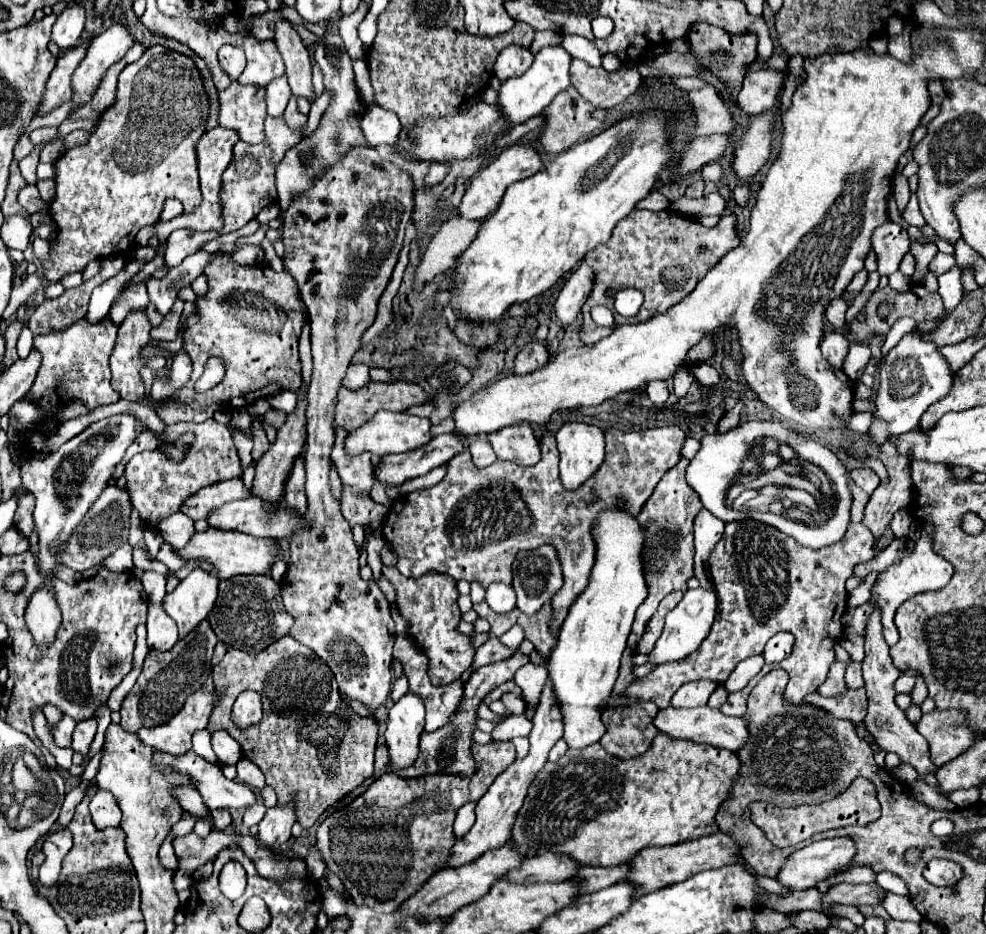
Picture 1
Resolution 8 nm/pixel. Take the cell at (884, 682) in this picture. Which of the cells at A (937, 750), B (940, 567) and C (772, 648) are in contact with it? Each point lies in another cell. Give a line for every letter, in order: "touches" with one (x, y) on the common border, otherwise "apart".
A: touches (928, 746)
B: touches (880, 621)
C: apart

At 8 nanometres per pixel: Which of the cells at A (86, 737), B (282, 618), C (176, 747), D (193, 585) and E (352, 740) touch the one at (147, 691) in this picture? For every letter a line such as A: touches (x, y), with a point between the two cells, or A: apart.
A: apart
B: touches (212, 629)
C: touches (173, 716)
D: touches (194, 627)
E: touches (211, 658)

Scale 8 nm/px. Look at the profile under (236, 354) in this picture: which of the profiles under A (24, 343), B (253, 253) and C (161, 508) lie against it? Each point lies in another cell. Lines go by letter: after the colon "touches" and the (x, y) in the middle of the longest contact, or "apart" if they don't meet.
A: apart
B: touches (241, 264)
C: touches (190, 421)

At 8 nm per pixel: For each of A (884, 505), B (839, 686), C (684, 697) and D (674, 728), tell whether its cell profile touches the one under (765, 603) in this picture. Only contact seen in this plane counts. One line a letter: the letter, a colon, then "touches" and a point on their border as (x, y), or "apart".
A: touches (869, 529)
B: touches (827, 676)
C: touches (692, 681)
D: touches (730, 715)

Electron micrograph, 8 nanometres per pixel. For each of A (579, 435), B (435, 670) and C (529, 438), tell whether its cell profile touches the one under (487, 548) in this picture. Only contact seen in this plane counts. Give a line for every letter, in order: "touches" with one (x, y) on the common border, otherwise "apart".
A: touches (589, 476)
B: touches (424, 573)
C: touches (520, 463)

